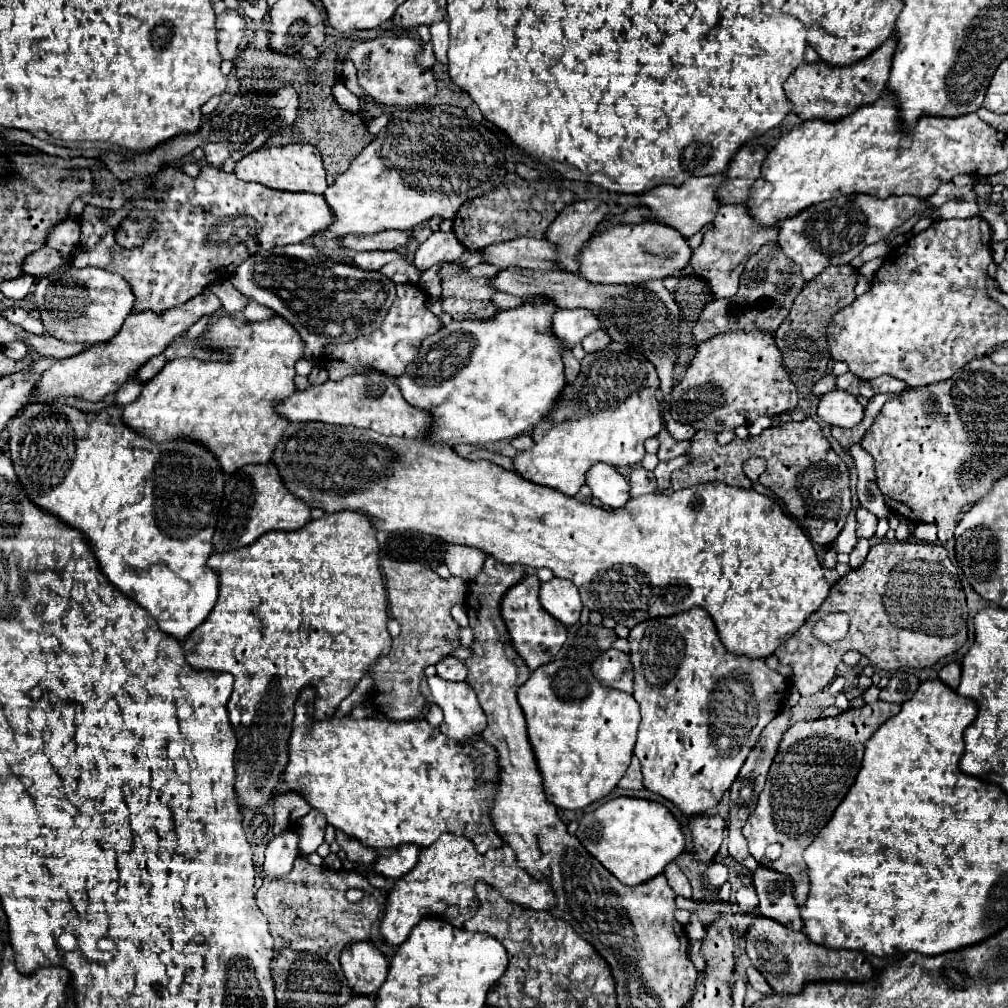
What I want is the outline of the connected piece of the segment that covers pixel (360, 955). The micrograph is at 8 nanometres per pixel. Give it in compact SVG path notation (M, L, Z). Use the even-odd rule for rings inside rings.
M371 941L353 943L341 955L345 979L355 995L375 995L385 983L389 963Z

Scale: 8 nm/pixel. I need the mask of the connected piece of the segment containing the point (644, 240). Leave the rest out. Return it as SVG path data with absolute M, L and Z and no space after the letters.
M619 223L597 231L579 253L579 273L591 283L643 283L665 279L681 271L691 257L691 247L671 227L659 223Z

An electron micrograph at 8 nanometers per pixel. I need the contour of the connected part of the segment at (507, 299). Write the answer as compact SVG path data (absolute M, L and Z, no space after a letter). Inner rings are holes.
M495 295L495 301L493 301L493 305L499 309L513 309L513 307L519 307L521 303L525 303L525 301L511 297L511 295Z

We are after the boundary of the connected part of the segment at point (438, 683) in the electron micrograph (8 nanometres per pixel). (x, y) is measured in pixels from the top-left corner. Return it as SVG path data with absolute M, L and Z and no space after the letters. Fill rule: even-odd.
M433 675L429 677L429 689L433 701L443 709L445 715L441 723L441 733L459 741L473 737L485 729L485 713L471 685L467 685L465 681L443 681Z

